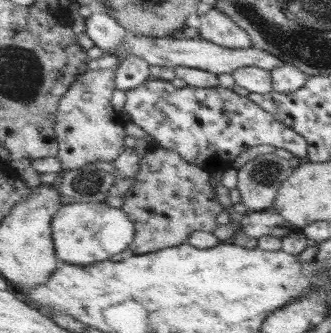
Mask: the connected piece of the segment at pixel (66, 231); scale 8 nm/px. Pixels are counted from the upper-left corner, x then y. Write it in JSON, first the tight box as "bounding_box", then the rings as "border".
{"bounding_box":[53,201,137,267],"border":[[[106,201],[93,203],[68,203],[53,220],[53,238],[56,240],[57,257],[61,262],[88,267],[111,256],[125,252],[136,241],[137,226],[125,210],[109,206]]]}

